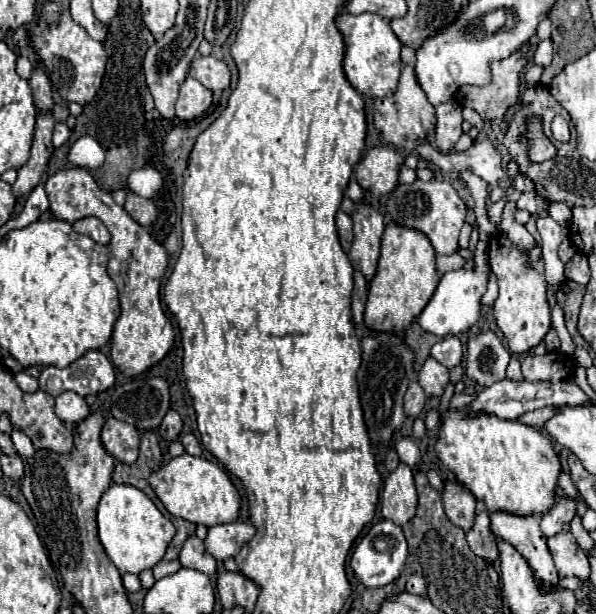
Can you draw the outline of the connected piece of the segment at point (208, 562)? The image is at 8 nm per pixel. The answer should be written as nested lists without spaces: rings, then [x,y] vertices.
[[[197,536],[187,538],[187,542],[185,542],[183,548],[181,548],[179,562],[181,562],[181,566],[185,566],[185,568],[193,568],[193,570],[199,570],[199,572],[209,574],[209,576],[215,574],[215,568],[217,568],[215,558],[205,550],[203,542],[201,542]]]

